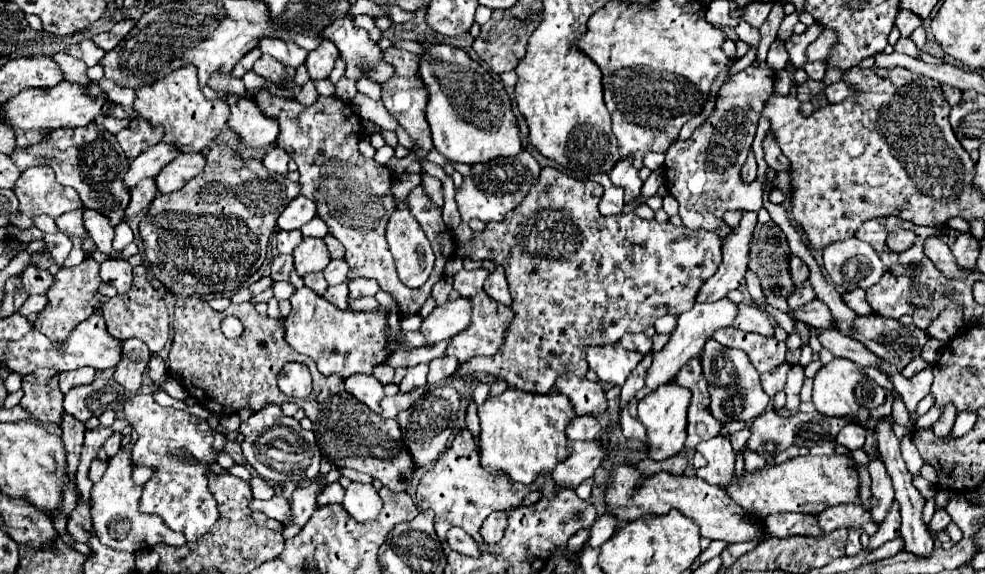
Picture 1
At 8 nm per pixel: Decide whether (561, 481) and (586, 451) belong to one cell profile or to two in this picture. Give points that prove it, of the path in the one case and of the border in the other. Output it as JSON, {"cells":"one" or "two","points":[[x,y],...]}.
{"cells":"one","points":[[576,469]]}

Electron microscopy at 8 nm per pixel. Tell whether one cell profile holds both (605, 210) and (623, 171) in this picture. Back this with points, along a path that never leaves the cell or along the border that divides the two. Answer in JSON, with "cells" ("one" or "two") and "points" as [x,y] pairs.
{"cells":"two","points":[[610,174],[612,184],[614,184],[614,186],[623,188],[625,203]]}

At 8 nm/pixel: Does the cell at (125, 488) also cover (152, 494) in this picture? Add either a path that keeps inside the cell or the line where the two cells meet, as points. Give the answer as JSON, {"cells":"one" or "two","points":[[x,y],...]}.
{"cells":"two","points":[[143,485],[139,501],[139,511],[145,515],[159,516],[171,531],[181,532],[181,535],[185,536],[187,543]]}

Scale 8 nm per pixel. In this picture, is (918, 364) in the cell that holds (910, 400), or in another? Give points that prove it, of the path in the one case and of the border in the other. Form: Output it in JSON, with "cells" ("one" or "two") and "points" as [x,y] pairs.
{"cells":"two","points":[[901,371],[904,378],[912,379],[916,374],[929,367]]}

